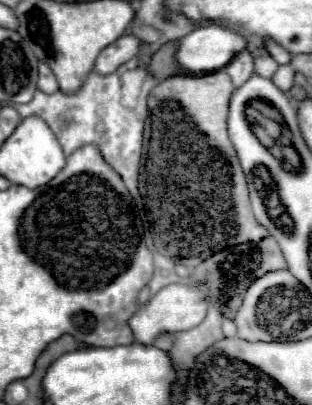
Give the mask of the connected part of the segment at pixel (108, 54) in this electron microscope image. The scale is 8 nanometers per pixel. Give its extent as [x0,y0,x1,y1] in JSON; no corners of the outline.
[94,34,140,76]

